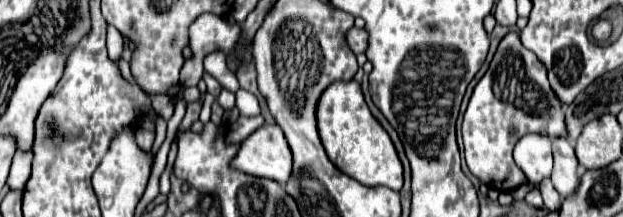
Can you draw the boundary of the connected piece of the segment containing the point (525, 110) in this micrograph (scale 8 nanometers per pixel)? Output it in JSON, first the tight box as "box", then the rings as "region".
{"box":[461,31,565,191],"region":[[[515,31],[503,37],[487,73],[475,85],[463,117],[461,133],[469,171],[481,183],[491,185],[497,191],[511,191],[527,181],[511,155],[517,139],[527,133],[547,137],[565,135],[565,111],[561,101],[557,101],[549,89],[545,67],[521,45]]]}

